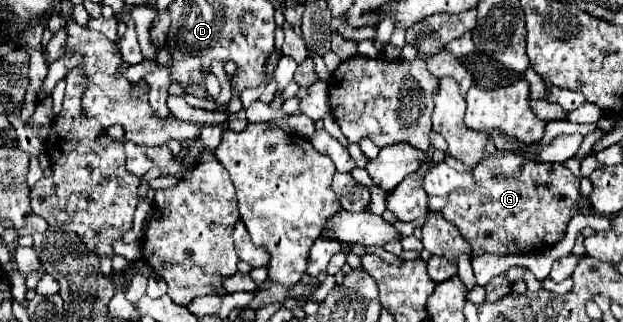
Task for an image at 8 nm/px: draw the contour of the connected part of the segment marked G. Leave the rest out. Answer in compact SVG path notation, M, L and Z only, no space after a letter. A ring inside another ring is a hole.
M496 152L480 162L472 174L476 180L474 190L454 192L440 210L472 246L472 258L482 254L508 256L548 250L564 238L570 218L580 214L582 206L590 206L588 198L580 200L580 180L564 164L528 162L512 152Z

